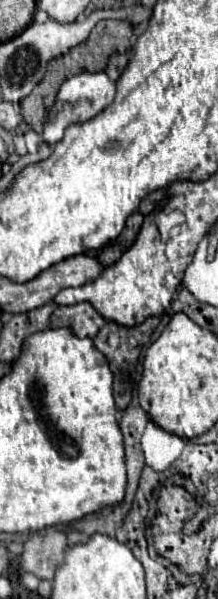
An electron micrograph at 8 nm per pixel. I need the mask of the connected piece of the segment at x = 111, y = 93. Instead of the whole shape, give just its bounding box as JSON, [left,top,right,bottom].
[43,73,115,143]

